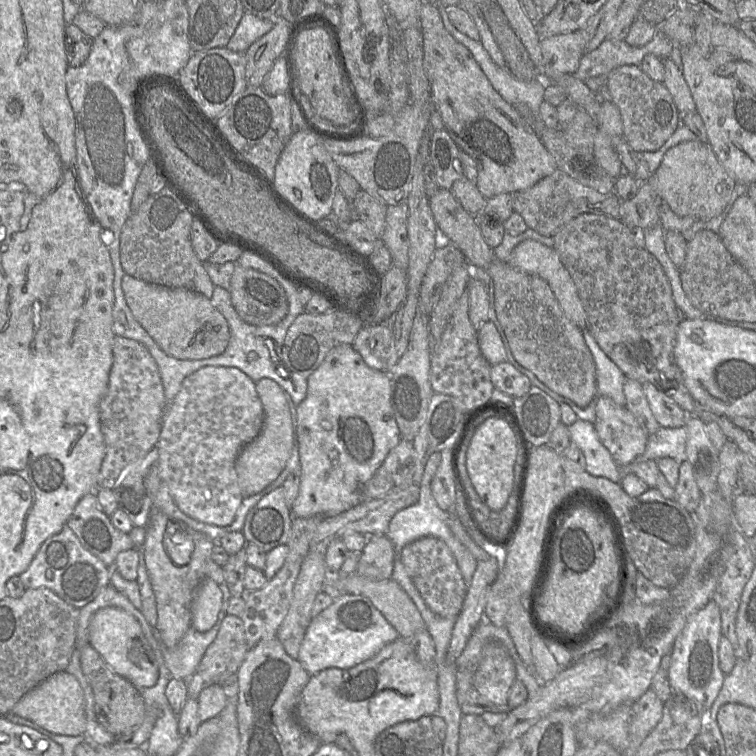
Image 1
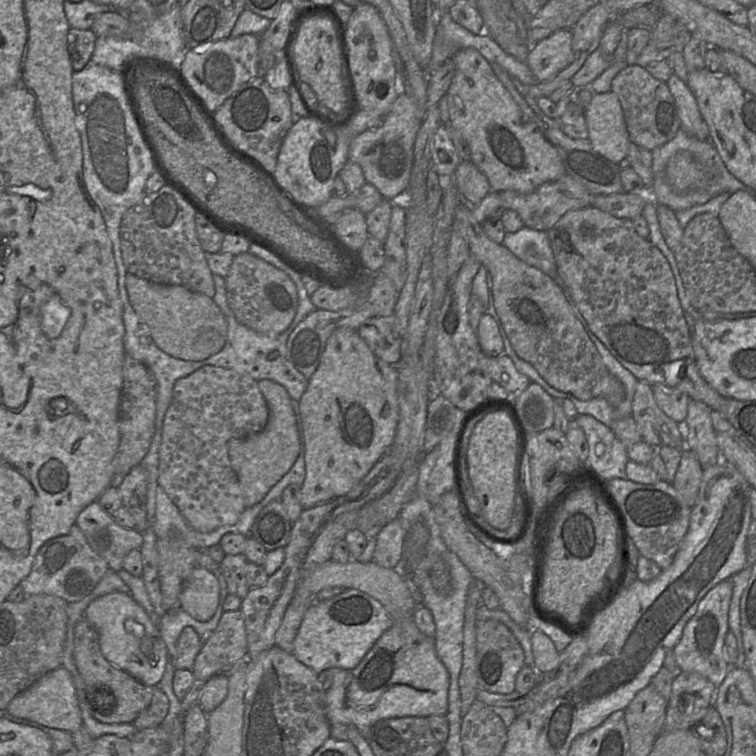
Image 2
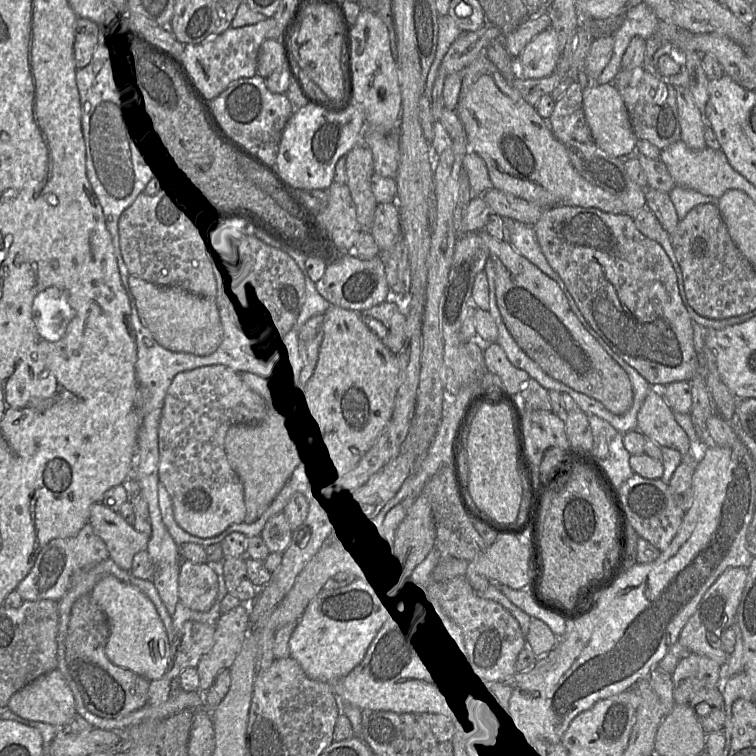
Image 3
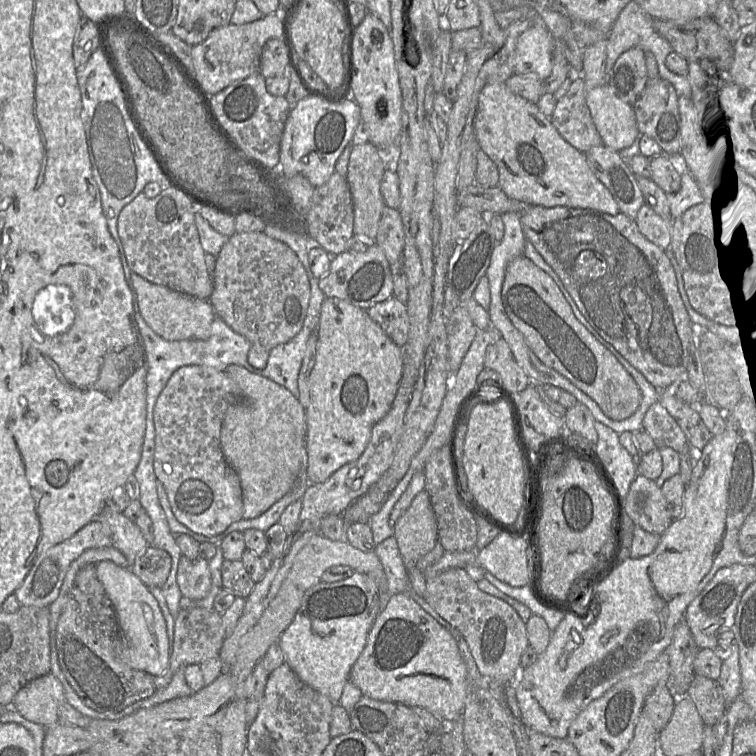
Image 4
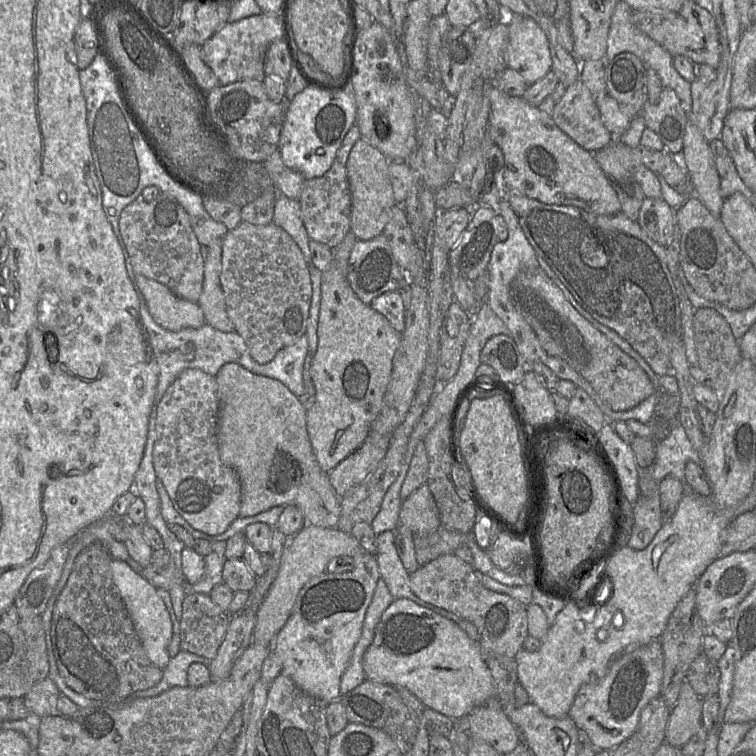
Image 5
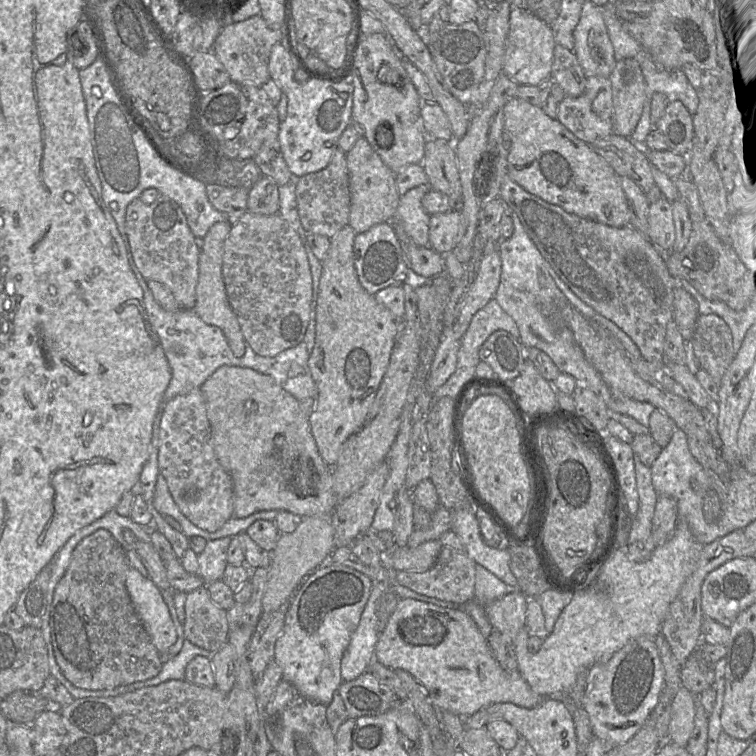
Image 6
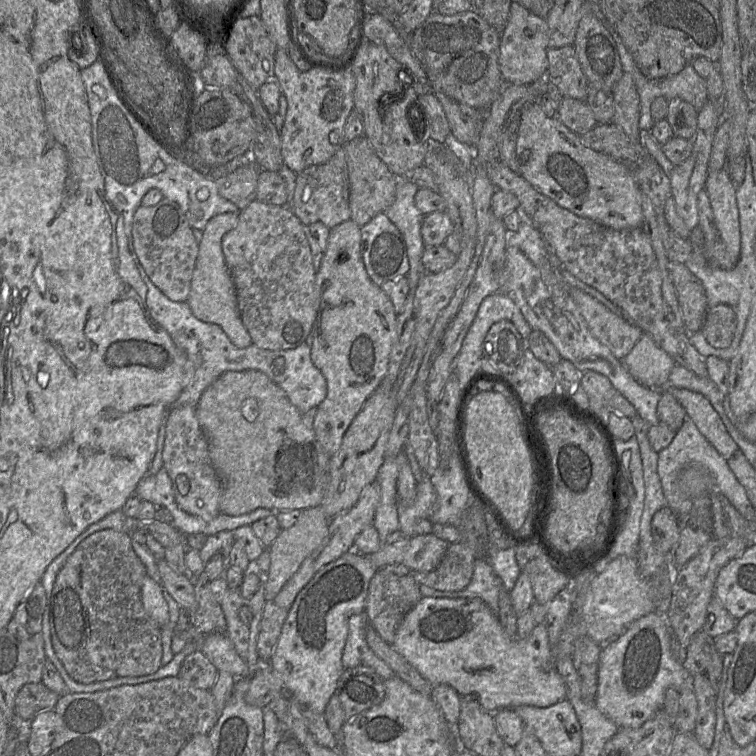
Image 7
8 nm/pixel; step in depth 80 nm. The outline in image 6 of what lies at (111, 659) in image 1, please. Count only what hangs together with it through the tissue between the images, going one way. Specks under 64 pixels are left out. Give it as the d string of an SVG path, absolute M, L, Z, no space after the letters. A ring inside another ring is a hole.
M133 567L126 573L126 588L140 620L161 657L178 637L161 589L150 577L143 576Z

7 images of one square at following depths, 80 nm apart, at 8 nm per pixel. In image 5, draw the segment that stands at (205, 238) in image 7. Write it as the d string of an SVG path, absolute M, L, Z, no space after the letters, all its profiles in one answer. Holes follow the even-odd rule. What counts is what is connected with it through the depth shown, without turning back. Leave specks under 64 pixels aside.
M215 238L207 246L203 289L197 303L203 311L206 324L223 332L234 332L234 325L227 314L220 283L222 243L222 238Z

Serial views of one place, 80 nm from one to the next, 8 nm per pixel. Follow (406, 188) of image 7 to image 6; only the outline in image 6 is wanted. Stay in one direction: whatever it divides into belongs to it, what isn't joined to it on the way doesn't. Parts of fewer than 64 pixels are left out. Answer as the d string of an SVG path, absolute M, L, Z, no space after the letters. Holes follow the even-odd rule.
M420 185L408 190L399 198L395 216L390 222L398 222L404 232L418 245L429 245L430 216L422 205L424 195L431 188Z

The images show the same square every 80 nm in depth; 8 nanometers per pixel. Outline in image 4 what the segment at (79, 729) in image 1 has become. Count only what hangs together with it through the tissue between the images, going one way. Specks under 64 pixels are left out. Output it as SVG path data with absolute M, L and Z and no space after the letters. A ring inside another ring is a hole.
M49 673L21 688L10 707L28 721L48 728L60 722L58 712L64 702L61 682Z

